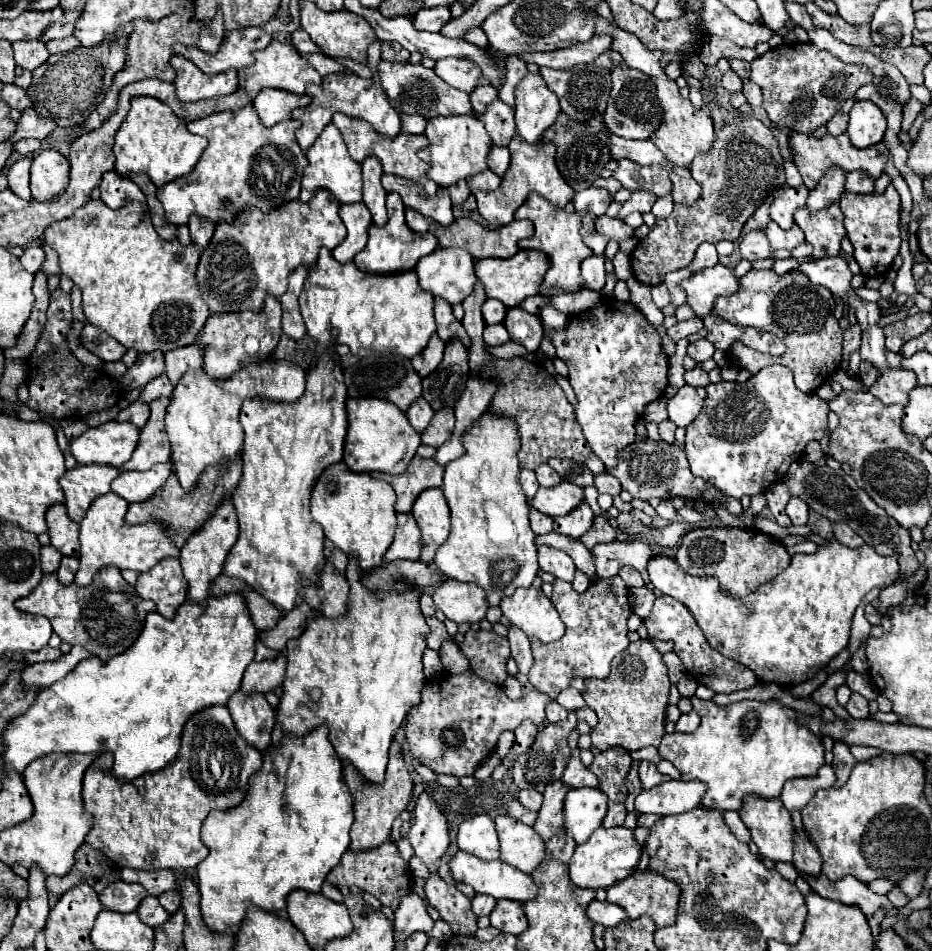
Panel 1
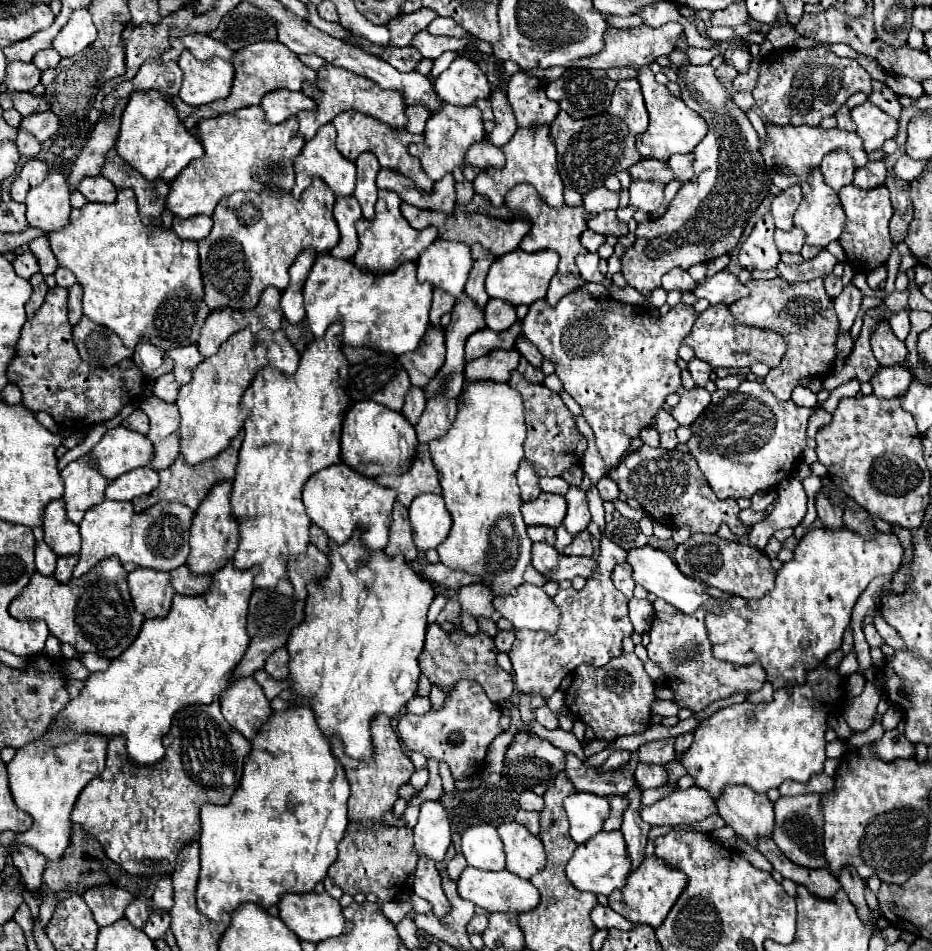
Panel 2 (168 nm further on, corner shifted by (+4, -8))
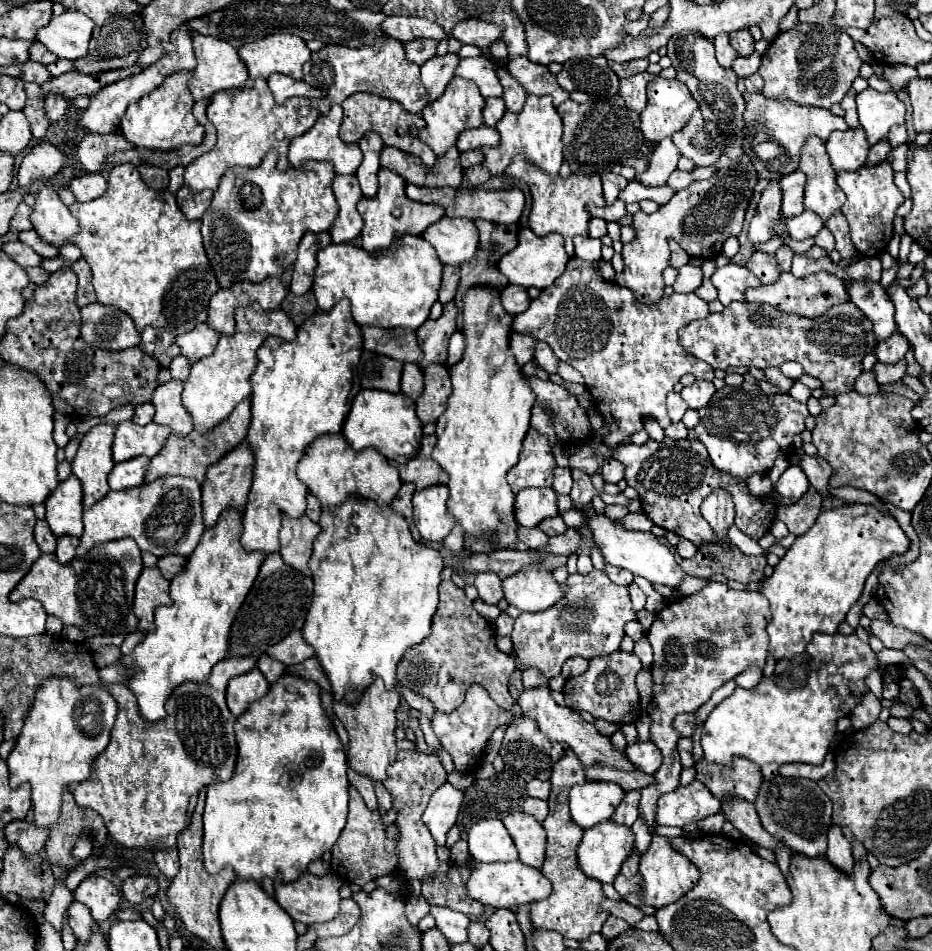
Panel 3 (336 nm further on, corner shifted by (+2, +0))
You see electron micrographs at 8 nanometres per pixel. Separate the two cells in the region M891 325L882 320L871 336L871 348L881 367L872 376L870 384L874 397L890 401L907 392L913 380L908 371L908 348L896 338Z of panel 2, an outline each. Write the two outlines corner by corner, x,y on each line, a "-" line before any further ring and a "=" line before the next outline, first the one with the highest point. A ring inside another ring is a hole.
882,320
871,336
871,348
881,366
902,365
908,368
908,348
896,338
891,325
=
902,365
881,366
874,376
872,376
870,384
874,391
874,397
882,398
890,401
890,399
898,398
907,392
913,380
913,374

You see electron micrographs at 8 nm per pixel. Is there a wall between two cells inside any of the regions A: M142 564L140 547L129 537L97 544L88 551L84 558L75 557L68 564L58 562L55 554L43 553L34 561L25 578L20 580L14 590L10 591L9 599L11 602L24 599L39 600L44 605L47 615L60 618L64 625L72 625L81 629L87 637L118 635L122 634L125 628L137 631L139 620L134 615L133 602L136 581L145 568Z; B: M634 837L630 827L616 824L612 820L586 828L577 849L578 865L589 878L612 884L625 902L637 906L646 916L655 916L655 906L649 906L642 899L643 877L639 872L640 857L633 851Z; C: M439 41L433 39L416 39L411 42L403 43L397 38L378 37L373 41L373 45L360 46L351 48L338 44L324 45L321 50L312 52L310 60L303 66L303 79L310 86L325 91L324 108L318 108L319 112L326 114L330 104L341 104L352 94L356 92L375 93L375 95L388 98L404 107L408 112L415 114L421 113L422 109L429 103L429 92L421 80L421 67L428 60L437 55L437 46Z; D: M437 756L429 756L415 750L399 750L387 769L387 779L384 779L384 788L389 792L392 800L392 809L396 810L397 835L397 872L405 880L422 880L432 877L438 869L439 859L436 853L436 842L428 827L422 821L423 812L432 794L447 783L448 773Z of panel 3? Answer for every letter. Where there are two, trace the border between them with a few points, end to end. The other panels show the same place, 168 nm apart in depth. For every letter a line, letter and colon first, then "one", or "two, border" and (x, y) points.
A: one
B: two, border (632, 850), (615, 875), (613, 883)
C: two, border (404, 43), (405, 55), (420, 67)
D: one

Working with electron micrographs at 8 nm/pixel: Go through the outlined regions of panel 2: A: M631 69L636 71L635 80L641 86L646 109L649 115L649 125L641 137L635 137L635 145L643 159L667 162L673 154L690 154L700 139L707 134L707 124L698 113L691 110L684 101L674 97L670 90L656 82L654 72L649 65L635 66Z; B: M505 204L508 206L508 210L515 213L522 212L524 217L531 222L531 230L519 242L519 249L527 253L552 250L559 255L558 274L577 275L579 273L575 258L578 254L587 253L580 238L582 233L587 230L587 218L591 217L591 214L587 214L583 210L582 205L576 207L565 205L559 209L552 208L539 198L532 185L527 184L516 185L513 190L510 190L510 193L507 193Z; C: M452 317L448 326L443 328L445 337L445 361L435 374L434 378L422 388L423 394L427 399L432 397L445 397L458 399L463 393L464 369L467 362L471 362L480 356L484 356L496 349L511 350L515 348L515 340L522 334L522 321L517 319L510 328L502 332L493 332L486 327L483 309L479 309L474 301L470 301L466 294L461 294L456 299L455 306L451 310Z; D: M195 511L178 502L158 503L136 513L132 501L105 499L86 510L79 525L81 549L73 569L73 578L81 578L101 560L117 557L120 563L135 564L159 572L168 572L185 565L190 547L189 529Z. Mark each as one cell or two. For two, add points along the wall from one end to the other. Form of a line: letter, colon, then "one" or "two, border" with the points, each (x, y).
A: one
B: one
C: two, border (485, 327), (477, 329), (466, 339), (464, 358), (467, 361)
D: one

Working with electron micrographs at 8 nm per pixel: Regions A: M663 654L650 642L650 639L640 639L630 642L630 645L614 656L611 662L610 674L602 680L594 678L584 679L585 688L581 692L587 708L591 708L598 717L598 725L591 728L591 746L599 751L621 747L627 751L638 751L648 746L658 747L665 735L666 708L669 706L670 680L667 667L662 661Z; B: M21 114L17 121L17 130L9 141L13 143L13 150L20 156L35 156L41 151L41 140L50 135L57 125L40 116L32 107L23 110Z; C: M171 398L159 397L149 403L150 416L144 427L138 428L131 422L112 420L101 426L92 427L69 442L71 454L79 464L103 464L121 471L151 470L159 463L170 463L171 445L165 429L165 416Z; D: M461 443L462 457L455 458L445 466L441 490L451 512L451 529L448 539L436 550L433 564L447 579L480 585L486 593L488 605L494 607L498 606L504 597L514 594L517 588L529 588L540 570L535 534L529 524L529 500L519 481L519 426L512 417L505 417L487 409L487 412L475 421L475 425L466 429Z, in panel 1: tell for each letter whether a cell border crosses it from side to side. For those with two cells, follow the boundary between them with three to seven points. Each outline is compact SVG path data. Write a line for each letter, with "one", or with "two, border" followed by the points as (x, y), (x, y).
A: one
B: two, border (40, 141), (36, 138), (21, 138), (13, 143)
C: two, border (141, 429), (136, 447), (120, 469)
D: one

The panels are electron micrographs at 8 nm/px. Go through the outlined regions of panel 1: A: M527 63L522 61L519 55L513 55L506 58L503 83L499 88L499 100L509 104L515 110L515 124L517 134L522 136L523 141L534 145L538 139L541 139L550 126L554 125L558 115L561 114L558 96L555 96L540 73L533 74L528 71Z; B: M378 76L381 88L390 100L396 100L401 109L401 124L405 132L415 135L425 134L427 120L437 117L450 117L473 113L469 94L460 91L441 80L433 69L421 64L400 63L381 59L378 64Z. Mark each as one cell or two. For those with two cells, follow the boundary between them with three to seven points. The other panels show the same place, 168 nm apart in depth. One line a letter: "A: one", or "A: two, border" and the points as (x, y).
A: two, border (528, 71), (513, 91), (513, 107)
B: two, border (401, 113), (418, 113), (426, 120)

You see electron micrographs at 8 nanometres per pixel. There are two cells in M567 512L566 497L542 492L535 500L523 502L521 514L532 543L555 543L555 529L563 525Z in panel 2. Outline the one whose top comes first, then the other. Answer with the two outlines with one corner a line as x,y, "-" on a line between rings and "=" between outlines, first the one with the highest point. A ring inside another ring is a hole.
544,491
535,500
523,502
521,507
526,526
550,526
556,529
563,525
566,512
565,496
=
527,526
527,533
532,543
546,543
551,545
555,543
555,528
550,528
550,526

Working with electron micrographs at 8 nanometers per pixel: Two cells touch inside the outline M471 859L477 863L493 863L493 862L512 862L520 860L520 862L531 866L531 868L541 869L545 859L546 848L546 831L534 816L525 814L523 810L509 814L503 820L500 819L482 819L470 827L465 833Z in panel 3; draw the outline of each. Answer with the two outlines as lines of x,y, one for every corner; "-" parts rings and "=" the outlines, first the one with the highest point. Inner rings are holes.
521,810
503,818
503,824
514,841
520,862
531,868
541,869
547,841
541,822
=
482,819
470,827
465,837
471,859
477,863
519,860
518,850
503,820

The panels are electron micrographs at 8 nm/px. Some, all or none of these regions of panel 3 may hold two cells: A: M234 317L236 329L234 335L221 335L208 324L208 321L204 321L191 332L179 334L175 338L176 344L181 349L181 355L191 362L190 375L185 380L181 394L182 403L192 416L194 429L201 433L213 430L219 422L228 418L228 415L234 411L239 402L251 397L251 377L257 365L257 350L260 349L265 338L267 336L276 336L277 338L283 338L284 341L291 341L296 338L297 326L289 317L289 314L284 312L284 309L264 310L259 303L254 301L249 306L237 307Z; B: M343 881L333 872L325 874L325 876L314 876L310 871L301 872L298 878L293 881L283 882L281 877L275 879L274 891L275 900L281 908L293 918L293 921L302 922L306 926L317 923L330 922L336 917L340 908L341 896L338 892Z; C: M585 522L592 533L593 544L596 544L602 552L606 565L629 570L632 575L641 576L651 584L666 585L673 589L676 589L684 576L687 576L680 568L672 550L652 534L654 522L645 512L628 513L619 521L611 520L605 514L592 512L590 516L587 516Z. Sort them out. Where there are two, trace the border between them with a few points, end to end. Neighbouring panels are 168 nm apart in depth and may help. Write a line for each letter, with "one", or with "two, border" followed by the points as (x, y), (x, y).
A: two, border (221, 335), (209, 354), (191, 364)
B: one
C: two, border (618, 521), (629, 529), (651, 531)

